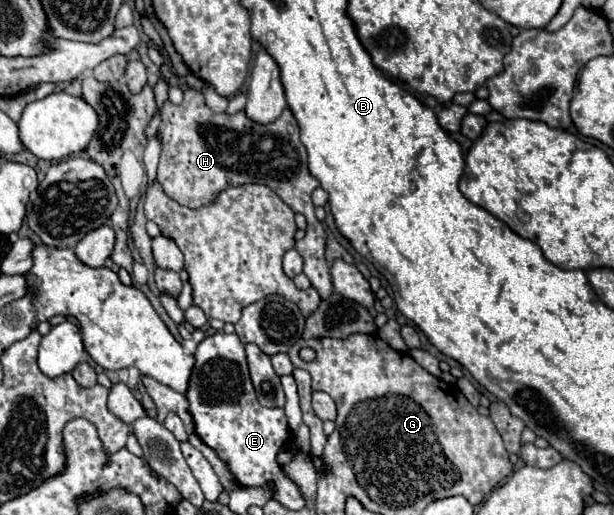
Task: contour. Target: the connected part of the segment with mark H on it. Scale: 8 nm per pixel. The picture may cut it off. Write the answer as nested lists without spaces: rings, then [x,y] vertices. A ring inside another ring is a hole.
[[[186,89],[184,101],[174,105],[166,101],[160,111],[162,123],[158,135],[162,141],[162,157],[158,165],[158,183],[164,193],[184,207],[208,205],[214,195],[230,185],[260,183],[274,189],[282,201],[286,201],[294,213],[302,213],[308,221],[306,237],[296,241],[296,249],[304,259],[304,273],[308,275],[320,297],[326,299],[332,293],[330,269],[324,259],[326,231],[314,215],[312,191],[320,181],[308,171],[306,147],[300,141],[298,123],[290,109],[284,109],[276,123],[256,123],[244,111],[236,115],[214,113],[206,107],[202,91]]]

